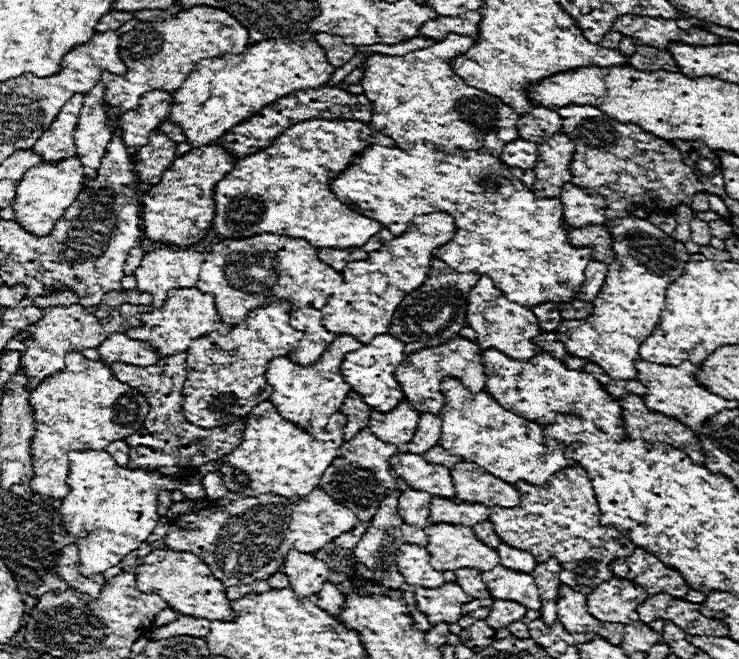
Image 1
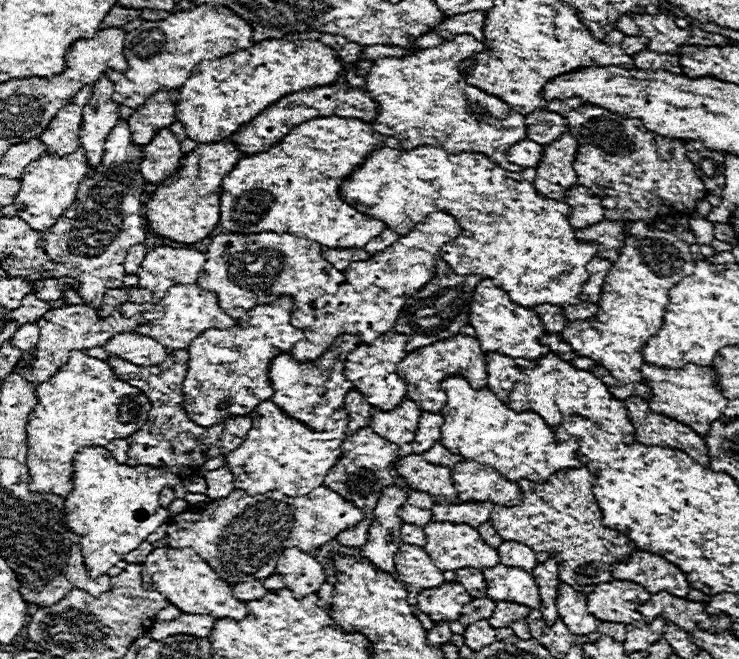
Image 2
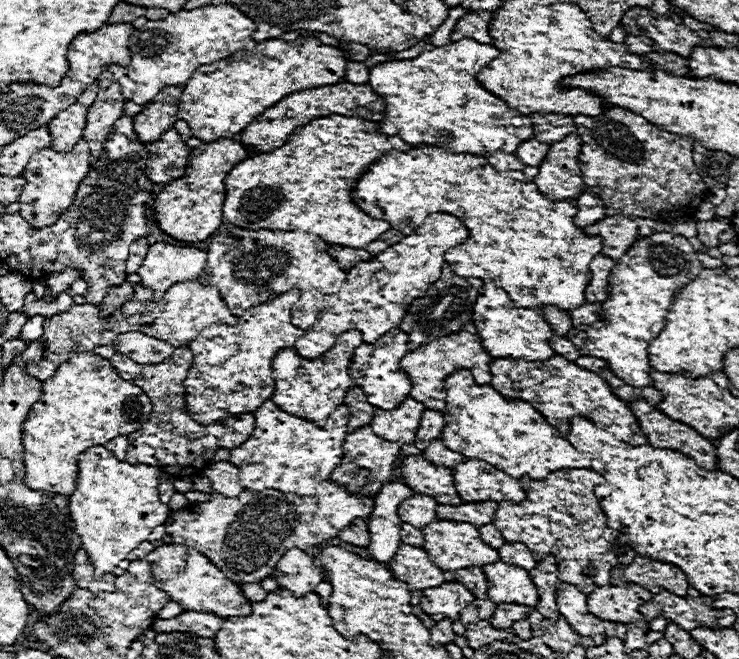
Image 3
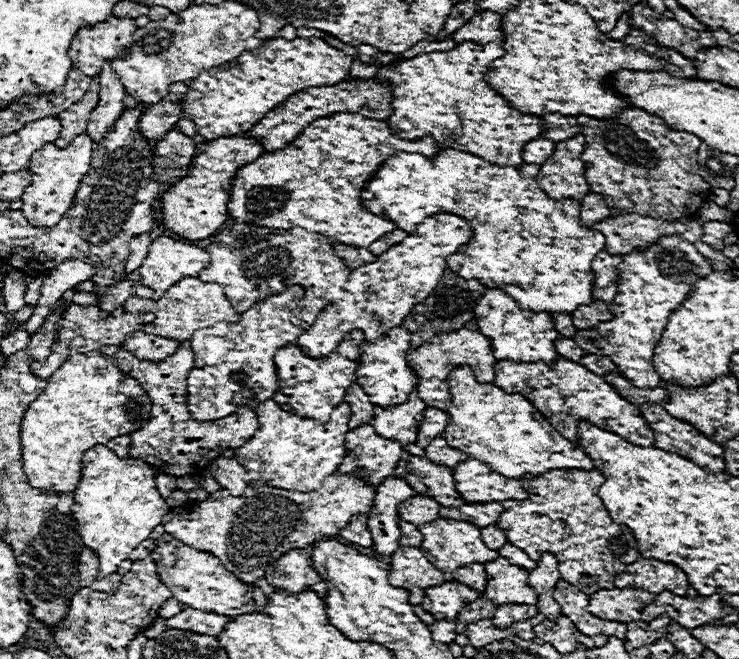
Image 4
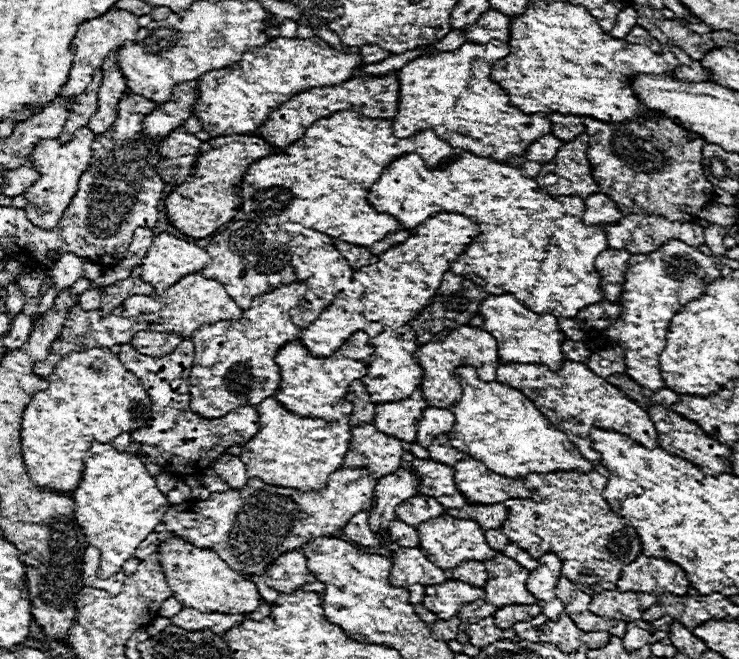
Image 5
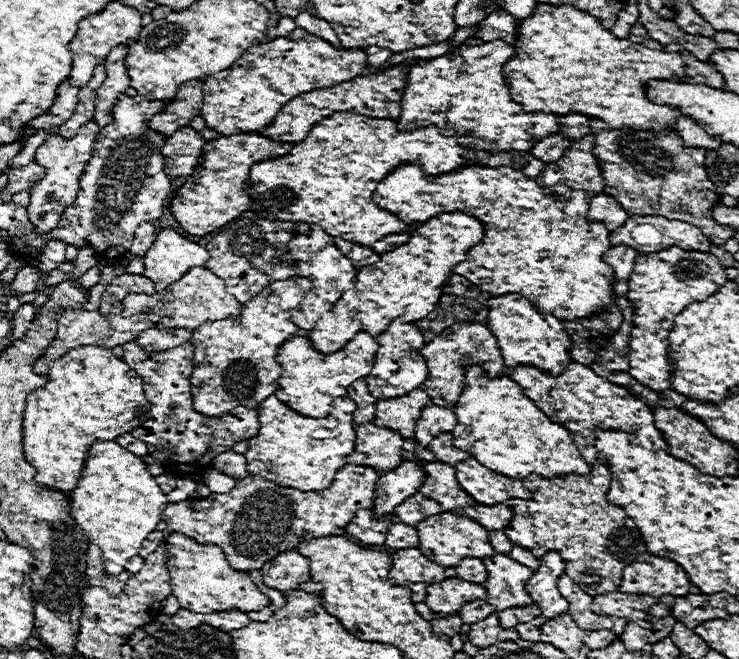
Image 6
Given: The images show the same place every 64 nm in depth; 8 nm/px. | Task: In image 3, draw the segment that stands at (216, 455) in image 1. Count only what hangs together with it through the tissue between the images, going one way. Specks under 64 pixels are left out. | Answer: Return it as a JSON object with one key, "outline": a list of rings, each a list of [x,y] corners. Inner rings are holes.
{"outline":[[[180,346],[174,350],[170,358],[166,358],[160,364],[136,364],[128,356],[116,352],[110,358],[112,366],[116,366],[116,372],[122,378],[128,378],[140,386],[148,398],[152,398],[152,418],[136,432],[130,434],[130,446],[126,454],[126,462],[144,462],[148,466],[194,466],[194,468],[206,468],[214,452],[218,448],[232,450],[240,444],[244,444],[250,434],[256,428],[256,418],[252,414],[236,414],[232,418],[226,418],[224,422],[214,422],[214,424],[198,424],[196,420],[190,418],[186,406],[184,406],[184,380],[186,372],[192,366],[192,352],[188,346]]]}

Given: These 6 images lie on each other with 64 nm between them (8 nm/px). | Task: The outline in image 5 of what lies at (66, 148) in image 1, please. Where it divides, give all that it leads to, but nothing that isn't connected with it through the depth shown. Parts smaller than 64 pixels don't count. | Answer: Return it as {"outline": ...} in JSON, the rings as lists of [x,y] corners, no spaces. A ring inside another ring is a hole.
{"outline":[[[102,68],[96,70],[90,86],[80,96],[76,96],[76,102],[72,104],[72,114],[68,116],[68,122],[64,124],[64,130],[62,130],[60,138],[58,138],[60,142],[72,140],[72,136],[74,136],[74,132],[78,128],[88,126],[92,114],[96,112],[96,100],[98,100],[98,88],[100,88],[100,84],[102,84]]]}

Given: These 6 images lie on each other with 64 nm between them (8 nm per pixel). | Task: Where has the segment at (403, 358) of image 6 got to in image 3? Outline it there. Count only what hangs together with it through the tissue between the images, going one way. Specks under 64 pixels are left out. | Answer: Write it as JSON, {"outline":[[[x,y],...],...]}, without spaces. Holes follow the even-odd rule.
{"outline":[[[392,328],[388,330],[376,344],[362,344],[354,350],[352,356],[352,378],[356,378],[356,386],[360,386],[364,390],[364,394],[368,396],[368,402],[372,402],[372,406],[382,408],[382,410],[392,410],[396,406],[400,406],[412,388],[412,380],[410,376],[400,368],[400,360],[404,358],[404,354],[408,354],[408,334],[402,332],[400,328]]]}

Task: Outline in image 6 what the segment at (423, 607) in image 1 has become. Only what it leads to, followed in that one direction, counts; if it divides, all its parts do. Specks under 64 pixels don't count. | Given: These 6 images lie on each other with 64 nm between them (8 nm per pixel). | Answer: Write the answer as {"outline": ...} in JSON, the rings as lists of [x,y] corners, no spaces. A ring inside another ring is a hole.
{"outline":[[[446,578],[426,588],[424,602],[438,616],[446,616],[446,614],[458,614],[462,604],[474,600],[486,600],[486,590],[482,584],[476,586],[462,578]]]}

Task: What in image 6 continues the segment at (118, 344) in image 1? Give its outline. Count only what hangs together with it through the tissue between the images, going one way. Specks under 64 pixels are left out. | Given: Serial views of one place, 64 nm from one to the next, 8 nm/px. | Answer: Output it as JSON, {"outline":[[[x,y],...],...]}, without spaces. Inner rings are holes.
{"outline":[[[150,328],[144,330],[144,334],[140,334],[140,338],[136,342],[140,342],[140,346],[144,346],[144,350],[172,350],[172,346],[182,346],[186,342],[190,342],[192,332],[184,330],[184,328]]]}

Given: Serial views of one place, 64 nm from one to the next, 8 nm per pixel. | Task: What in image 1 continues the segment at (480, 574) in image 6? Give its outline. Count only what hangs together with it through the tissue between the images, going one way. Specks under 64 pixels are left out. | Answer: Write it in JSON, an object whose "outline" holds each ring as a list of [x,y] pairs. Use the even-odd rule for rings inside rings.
{"outline":[[[460,568],[460,570],[454,570],[456,574],[456,584],[462,586],[462,590],[472,596],[472,598],[488,598],[488,590],[486,590],[486,584],[480,576],[480,570],[476,568]]]}

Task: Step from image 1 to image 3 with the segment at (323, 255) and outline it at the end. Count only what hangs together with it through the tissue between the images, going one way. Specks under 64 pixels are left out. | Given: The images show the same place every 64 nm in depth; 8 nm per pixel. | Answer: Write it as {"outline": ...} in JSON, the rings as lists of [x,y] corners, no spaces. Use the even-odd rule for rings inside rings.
{"outline":[[[330,244],[330,254],[340,262],[342,268],[350,270],[352,266],[356,266],[358,262],[368,262],[372,260],[372,254],[366,252],[366,250],[352,250],[348,246],[336,246],[336,244]]]}

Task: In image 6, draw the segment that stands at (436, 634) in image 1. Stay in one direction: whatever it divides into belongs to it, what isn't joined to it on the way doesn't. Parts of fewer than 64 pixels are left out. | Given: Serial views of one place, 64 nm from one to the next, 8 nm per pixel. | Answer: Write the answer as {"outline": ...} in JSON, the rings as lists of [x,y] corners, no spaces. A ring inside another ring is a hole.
{"outline":[[[456,614],[446,616],[446,618],[432,620],[432,632],[434,634],[444,634],[448,638],[452,638],[454,634],[458,634],[460,632],[460,626],[462,626],[462,620]]]}

